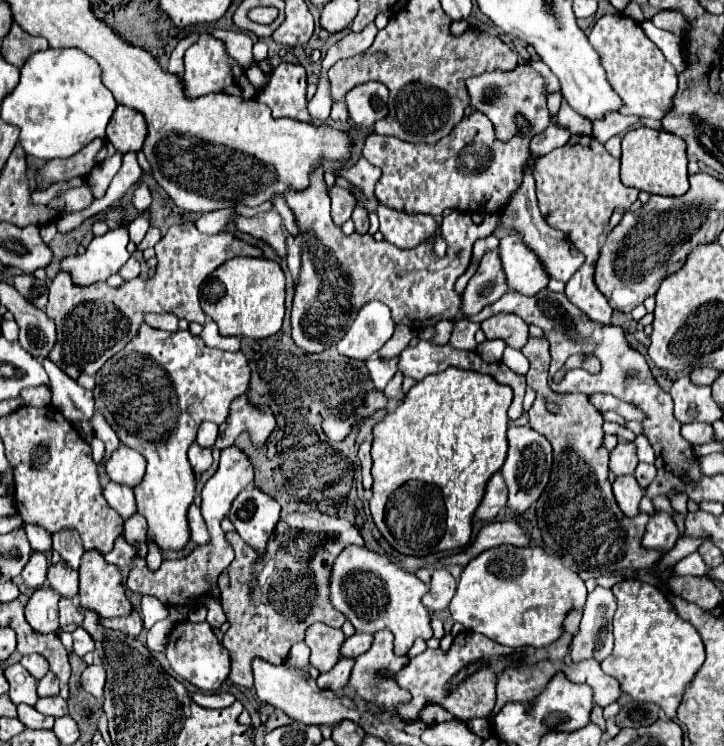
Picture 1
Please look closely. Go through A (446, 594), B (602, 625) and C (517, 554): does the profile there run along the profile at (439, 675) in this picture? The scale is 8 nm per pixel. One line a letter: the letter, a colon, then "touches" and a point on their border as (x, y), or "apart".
A: apart
B: touches (569, 647)
C: touches (512, 646)

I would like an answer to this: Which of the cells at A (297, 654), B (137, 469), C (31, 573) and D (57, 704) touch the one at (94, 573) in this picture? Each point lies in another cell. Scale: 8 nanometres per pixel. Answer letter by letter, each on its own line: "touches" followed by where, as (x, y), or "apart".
A: apart
B: apart
C: apart
D: apart

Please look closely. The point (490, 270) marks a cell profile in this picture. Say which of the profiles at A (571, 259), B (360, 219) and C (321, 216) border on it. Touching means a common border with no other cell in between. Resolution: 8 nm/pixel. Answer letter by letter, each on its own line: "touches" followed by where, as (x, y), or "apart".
A: apart
B: apart
C: touches (460, 306)

